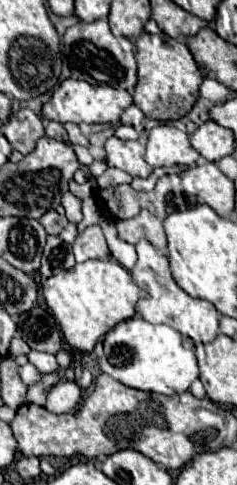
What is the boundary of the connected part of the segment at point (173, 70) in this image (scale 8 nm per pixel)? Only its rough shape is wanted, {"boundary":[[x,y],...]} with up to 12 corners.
{"boundary":[[143,33],[133,103],[155,121],[185,117],[199,67],[183,41]]}

